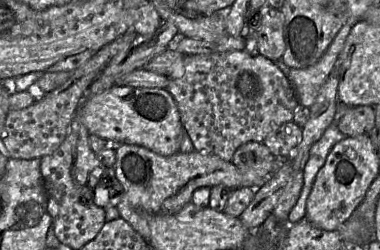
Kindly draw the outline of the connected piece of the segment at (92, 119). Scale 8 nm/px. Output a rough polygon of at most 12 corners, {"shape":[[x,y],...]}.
{"shape":[[114,85],[85,97],[89,134],[162,156],[183,125],[166,88]]}

